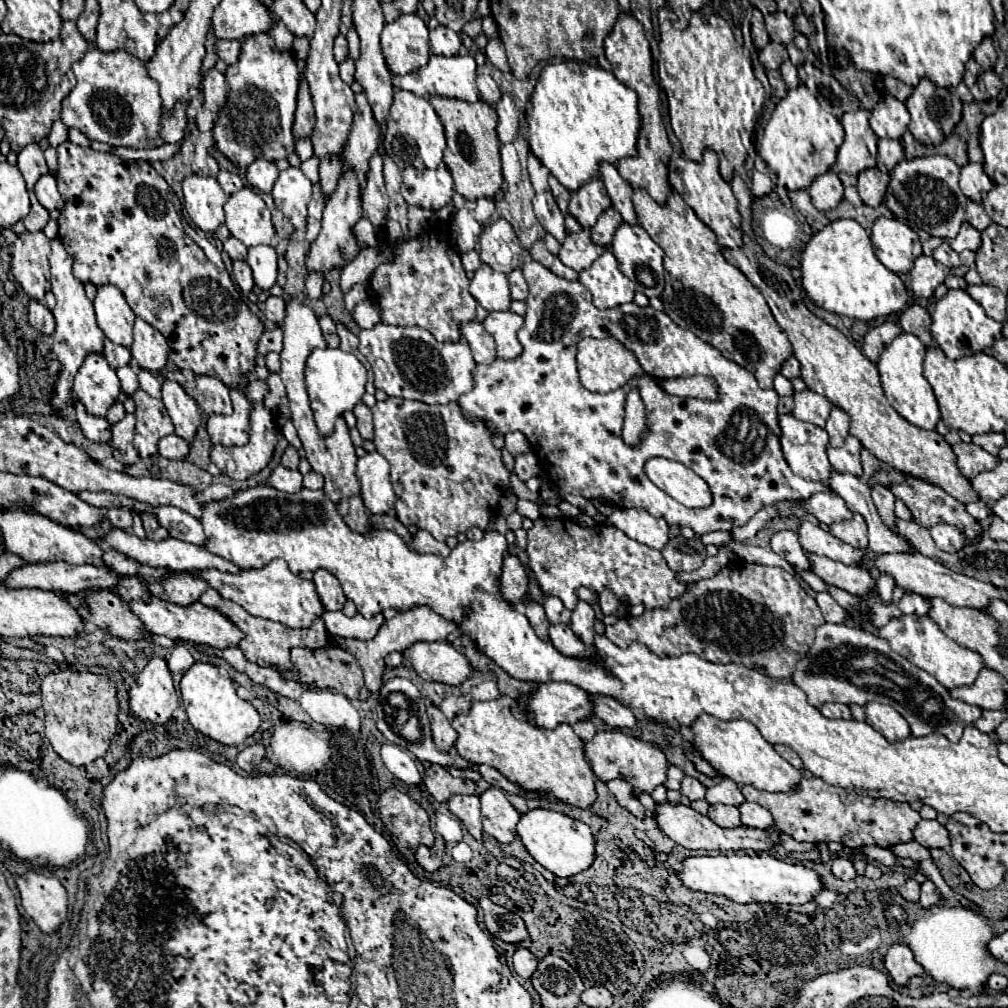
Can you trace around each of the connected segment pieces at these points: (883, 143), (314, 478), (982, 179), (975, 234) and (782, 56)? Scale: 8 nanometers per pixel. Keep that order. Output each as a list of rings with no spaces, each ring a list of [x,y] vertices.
[[[879,139],[877,147],[879,147],[877,159],[879,159],[881,165],[885,165],[889,171],[891,171],[899,161],[905,159],[903,145],[901,145],[899,141],[895,141],[895,139]]]
[[[309,471],[309,473],[303,477],[303,485],[305,485],[307,489],[321,489],[321,487],[325,485],[325,481],[323,481],[323,477],[321,477],[319,473]]]
[[[967,163],[965,167],[961,167],[961,177],[959,177],[959,187],[961,191],[971,199],[981,203],[983,195],[987,191],[991,191],[993,183],[987,177],[987,173],[983,171],[983,165],[979,163]]]
[[[963,223],[959,235],[957,235],[955,239],[951,239],[949,243],[951,243],[951,247],[953,247],[957,253],[961,253],[961,251],[965,251],[965,249],[977,251],[979,245],[981,245],[981,233],[979,233],[975,227],[971,227],[969,223]]]
[[[770,42],[759,51],[758,58],[766,70],[776,70],[781,63],[789,59],[789,55],[784,45]]]

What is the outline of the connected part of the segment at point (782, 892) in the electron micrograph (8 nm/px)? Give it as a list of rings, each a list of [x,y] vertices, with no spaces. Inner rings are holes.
[[[767,853],[761,855],[717,855],[717,857],[689,857],[679,869],[679,879],[703,893],[725,895],[735,903],[791,903],[803,905],[813,901],[823,891],[823,881],[817,871],[805,867],[803,863],[785,863]]]

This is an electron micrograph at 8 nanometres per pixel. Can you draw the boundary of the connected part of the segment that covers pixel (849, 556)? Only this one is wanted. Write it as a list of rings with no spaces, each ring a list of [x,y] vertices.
[[[809,521],[799,523],[797,537],[799,537],[799,543],[803,545],[803,549],[817,553],[817,555],[825,555],[835,561],[841,561],[845,565],[857,565],[863,555],[861,549],[847,547],[845,543],[835,539],[831,533],[823,531],[819,525],[813,525]]]

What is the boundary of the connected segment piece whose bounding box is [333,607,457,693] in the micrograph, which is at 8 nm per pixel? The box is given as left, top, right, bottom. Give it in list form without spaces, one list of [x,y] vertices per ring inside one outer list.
[[[415,607],[411,611],[397,613],[393,619],[385,621],[383,627],[379,629],[379,633],[371,641],[355,641],[355,639],[341,639],[341,637],[333,637],[333,639],[337,641],[339,647],[343,647],[351,655],[355,655],[357,663],[361,665],[361,669],[365,673],[365,687],[371,693],[375,693],[383,685],[381,677],[383,677],[383,659],[385,659],[385,655],[389,655],[391,651],[405,651],[405,649],[409,649],[411,645],[415,645],[419,641],[443,641],[455,629],[457,627],[453,623],[447,623],[447,619],[443,619],[441,615],[435,615],[429,607]]]

